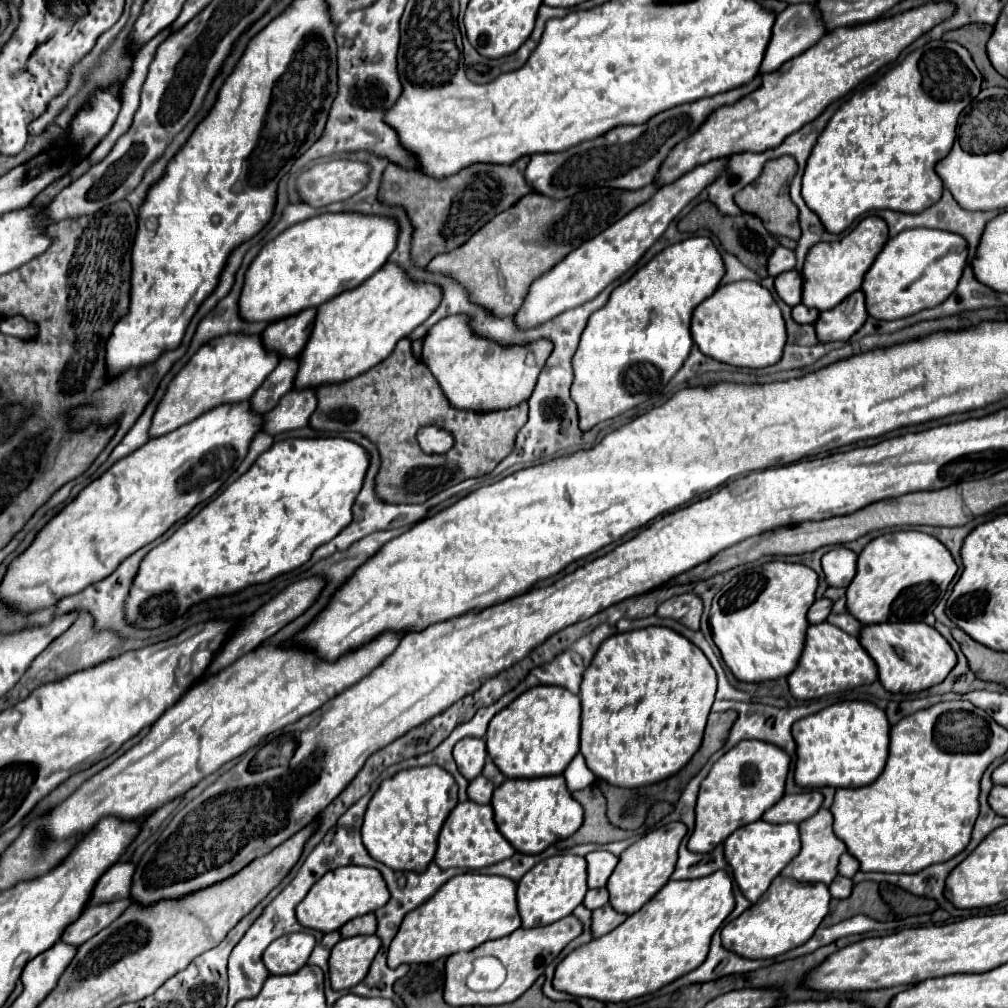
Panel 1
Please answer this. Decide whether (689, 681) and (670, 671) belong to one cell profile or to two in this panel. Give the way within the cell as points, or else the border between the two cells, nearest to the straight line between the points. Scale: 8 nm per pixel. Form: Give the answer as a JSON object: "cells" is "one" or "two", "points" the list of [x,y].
{"cells":"one","points":[[689,680]]}

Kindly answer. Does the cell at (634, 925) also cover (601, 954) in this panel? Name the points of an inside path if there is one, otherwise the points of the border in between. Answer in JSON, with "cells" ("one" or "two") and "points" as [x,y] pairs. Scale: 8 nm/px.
{"cells":"one","points":[[626,944]]}

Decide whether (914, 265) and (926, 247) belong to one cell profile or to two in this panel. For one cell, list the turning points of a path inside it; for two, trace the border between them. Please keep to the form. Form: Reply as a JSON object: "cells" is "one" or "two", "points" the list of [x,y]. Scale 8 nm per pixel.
{"cells":"one","points":[[917,254]]}

